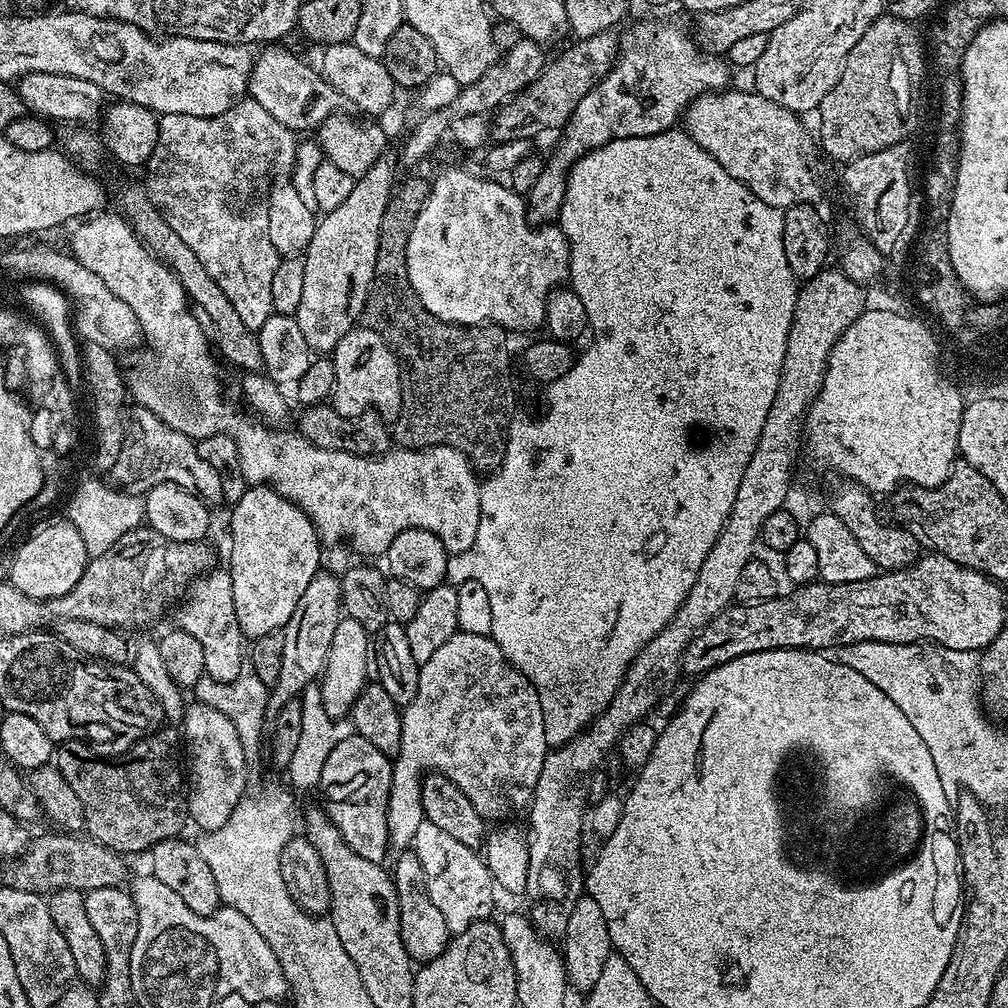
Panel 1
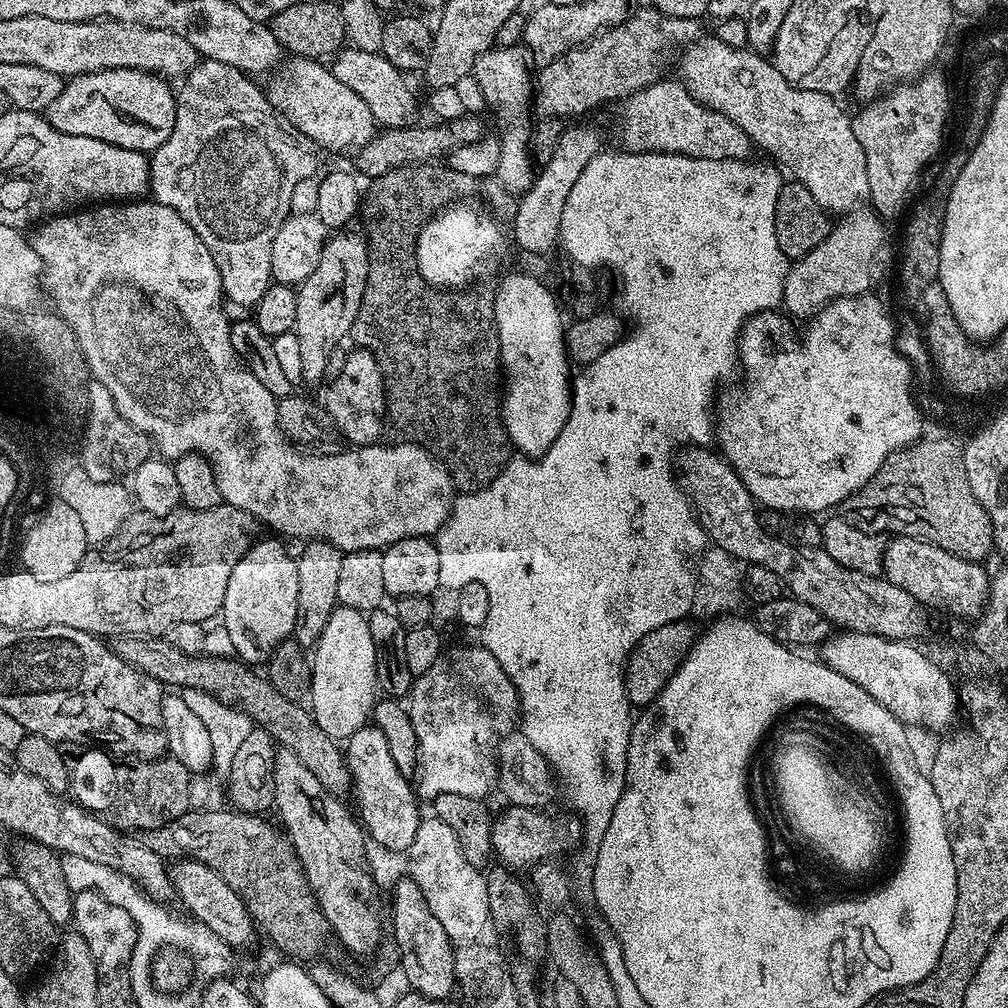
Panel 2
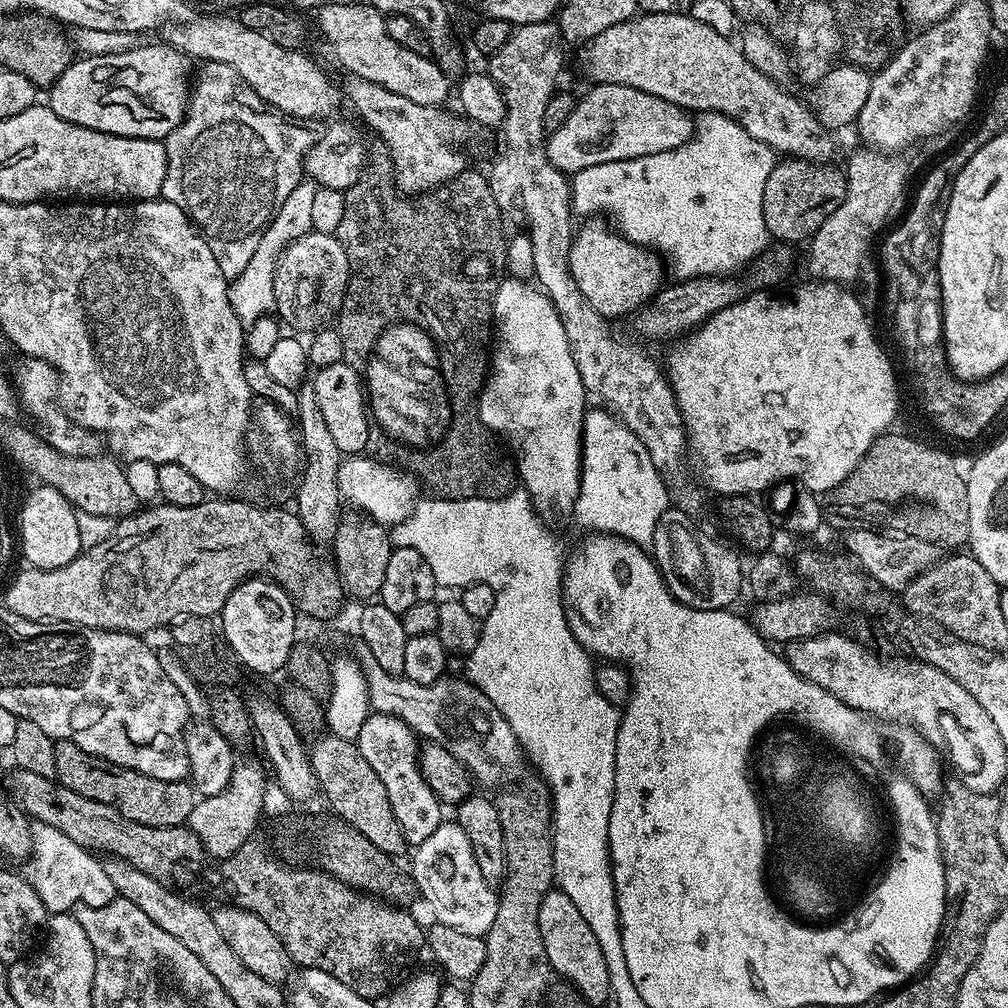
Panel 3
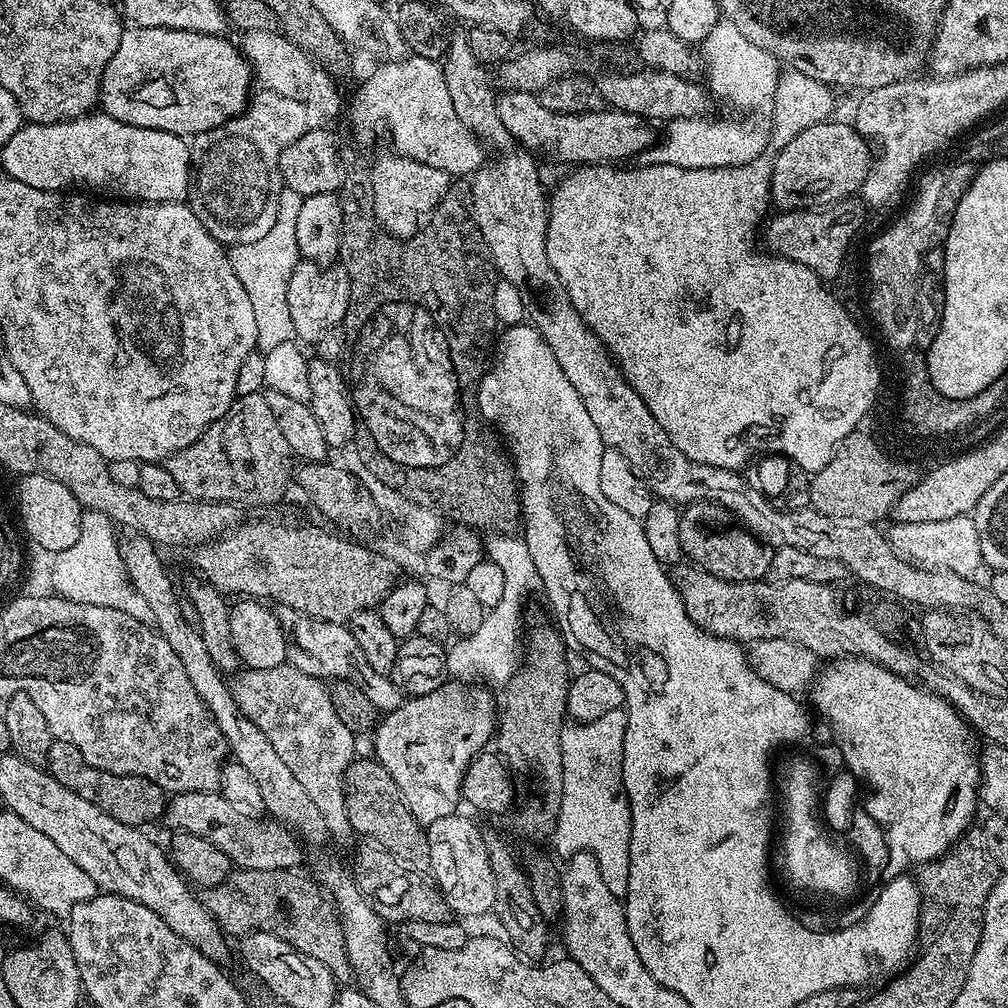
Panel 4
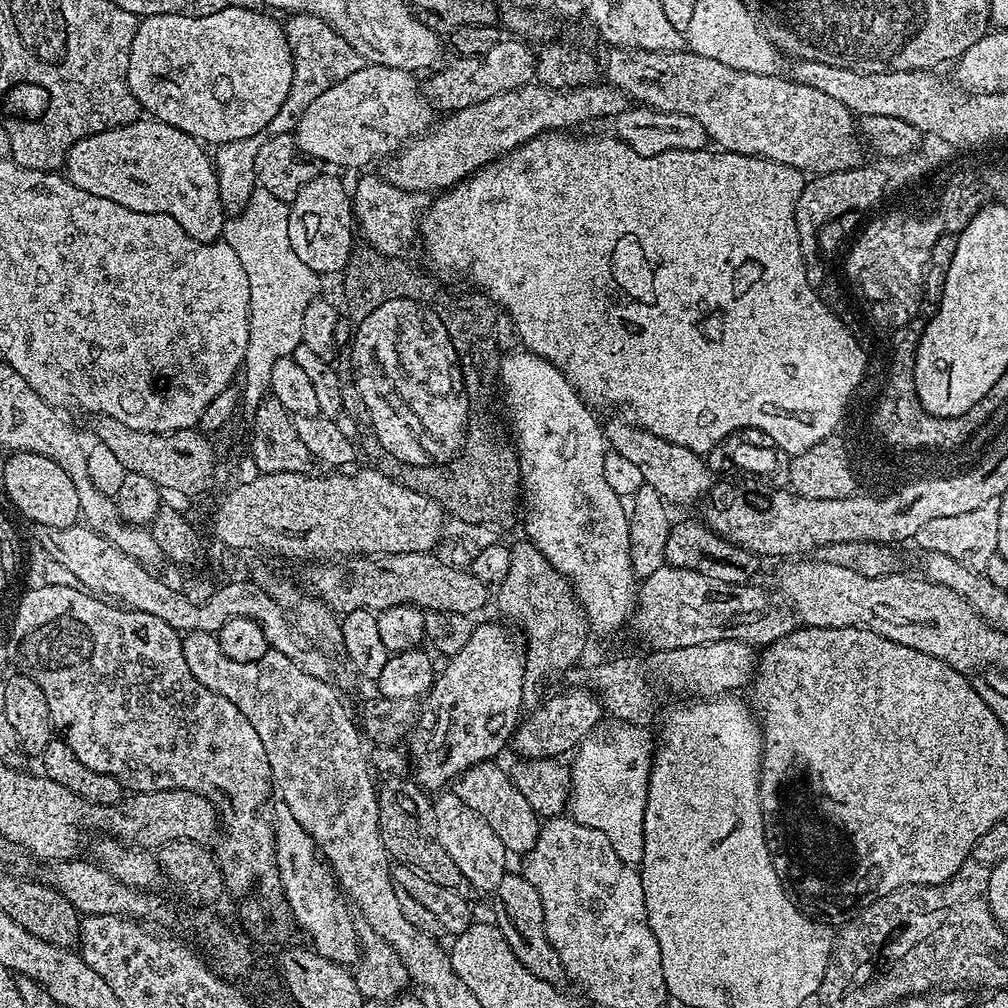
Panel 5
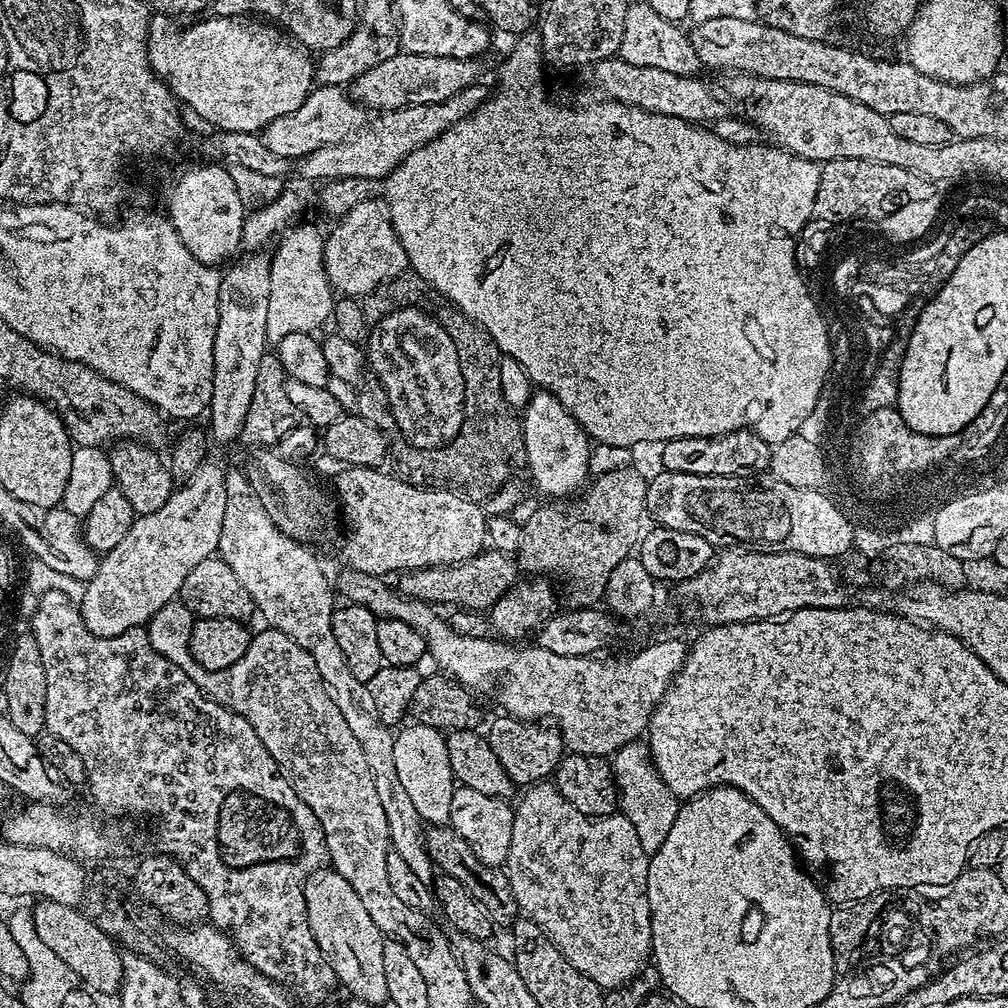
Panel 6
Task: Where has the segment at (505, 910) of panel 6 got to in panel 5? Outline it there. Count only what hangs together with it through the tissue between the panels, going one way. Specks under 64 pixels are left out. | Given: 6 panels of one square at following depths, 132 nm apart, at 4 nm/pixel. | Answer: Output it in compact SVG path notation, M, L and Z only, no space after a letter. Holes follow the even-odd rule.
M404 778L385 779L388 781L379 785L376 794L380 833L389 857L396 864L417 868L423 876L429 876L442 886L459 889L465 883L464 875L458 870L458 866L454 866L454 858L450 858L450 854L442 850L442 842L438 838L438 822L434 818L429 793L415 779L400 779Z

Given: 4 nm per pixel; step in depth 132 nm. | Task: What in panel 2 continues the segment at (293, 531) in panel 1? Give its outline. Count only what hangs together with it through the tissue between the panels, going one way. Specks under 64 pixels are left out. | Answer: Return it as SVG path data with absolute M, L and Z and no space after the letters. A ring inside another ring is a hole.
M257 539L238 562L238 566L234 566L234 574L230 574L222 605L234 653L240 660L252 666L263 665L272 655L272 651L296 631L297 557L291 556L284 549L283 539L272 539L276 540Z

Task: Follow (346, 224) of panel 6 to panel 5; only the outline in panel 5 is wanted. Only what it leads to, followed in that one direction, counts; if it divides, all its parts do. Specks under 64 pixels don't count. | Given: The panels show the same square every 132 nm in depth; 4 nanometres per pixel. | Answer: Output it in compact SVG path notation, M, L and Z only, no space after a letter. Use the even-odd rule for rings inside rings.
M383 175L364 176L351 189L352 210L358 232L365 236L367 247L376 249L383 256L403 257L404 251L418 236L418 221L422 215L422 204L411 192L402 190L384 179Z

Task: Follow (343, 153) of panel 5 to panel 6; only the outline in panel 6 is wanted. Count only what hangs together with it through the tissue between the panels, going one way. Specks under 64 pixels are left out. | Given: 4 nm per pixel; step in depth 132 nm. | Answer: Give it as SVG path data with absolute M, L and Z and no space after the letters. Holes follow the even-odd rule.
M322 84L313 87L306 102L302 102L298 110L290 114L282 114L282 118L274 118L274 122L270 122L263 128L262 135L272 153L290 162L296 162L301 156L310 154L322 146L347 140L349 136L359 132L366 124L364 115L366 115L365 109L357 104L343 87Z

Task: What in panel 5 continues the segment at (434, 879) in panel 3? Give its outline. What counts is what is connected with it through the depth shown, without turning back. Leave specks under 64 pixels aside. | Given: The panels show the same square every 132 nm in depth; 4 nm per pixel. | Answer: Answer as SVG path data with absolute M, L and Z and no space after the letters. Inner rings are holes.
M444 790L437 796L440 797L432 800L432 809L438 822L438 838L442 842L442 850L454 858L454 866L458 866L464 875L467 887L477 888L485 894L495 892L498 882L502 882L506 875L507 868L504 867L510 860L510 853L505 850L498 834L494 834L494 830L490 830L483 818L474 814L474 810L470 810L470 806L466 806L466 802L462 802L455 791Z

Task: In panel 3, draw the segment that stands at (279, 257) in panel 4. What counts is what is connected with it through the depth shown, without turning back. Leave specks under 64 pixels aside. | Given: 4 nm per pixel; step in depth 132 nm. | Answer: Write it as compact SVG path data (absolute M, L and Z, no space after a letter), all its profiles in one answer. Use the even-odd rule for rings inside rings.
M305 178L298 182L298 186L294 186L294 190L290 190L286 202L282 202L282 210L278 210L270 226L262 233L262 242L258 242L258 250L254 250L254 258L250 258L242 274L229 283L230 306L245 326L253 324L258 318L269 315L275 309L274 270L278 266L278 258L284 252L284 247L313 231L312 211L317 187L315 182Z

